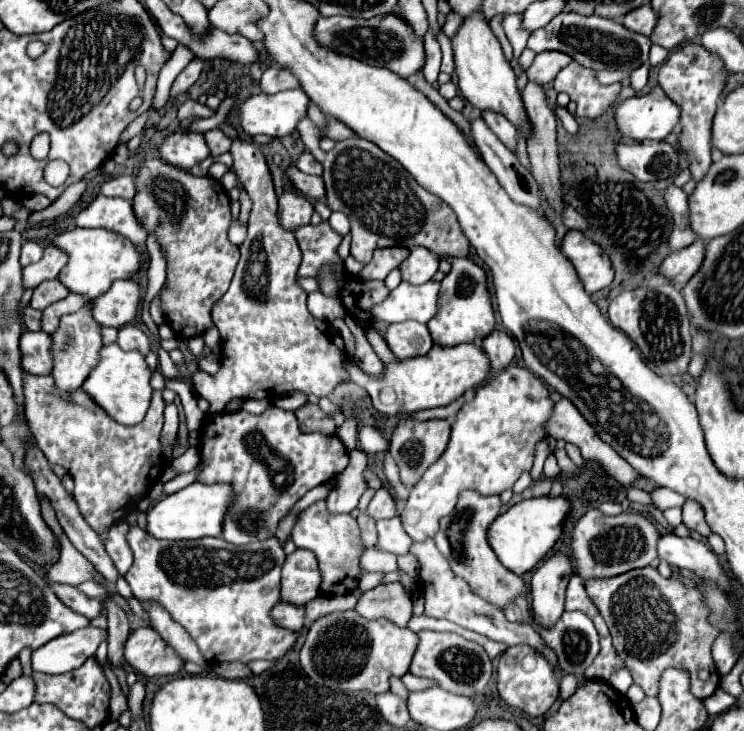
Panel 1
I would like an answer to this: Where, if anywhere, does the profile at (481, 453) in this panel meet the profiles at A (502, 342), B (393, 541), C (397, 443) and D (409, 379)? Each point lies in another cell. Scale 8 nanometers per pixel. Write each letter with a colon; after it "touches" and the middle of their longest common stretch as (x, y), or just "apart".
A: touches (502, 369)
B: touches (404, 529)
C: touches (436, 459)
D: touches (482, 383)

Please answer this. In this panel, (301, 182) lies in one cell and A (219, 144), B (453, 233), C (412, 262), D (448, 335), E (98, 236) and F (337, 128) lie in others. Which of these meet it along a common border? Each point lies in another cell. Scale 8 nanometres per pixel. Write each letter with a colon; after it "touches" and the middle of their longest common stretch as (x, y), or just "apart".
A: apart
B: touches (324, 186)
C: apart
D: apart
E: apart
F: apart

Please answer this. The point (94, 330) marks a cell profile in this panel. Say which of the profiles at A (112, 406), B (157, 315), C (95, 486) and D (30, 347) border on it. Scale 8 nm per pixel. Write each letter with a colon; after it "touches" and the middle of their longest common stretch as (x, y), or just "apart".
A: touches (95, 365)
B: apart
C: touches (62, 389)
D: touches (51, 353)

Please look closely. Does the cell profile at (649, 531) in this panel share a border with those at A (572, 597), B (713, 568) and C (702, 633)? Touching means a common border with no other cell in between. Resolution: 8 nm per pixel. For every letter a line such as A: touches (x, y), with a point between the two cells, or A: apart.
A: touches (579, 576)
B: touches (656, 545)
C: touches (618, 575)

